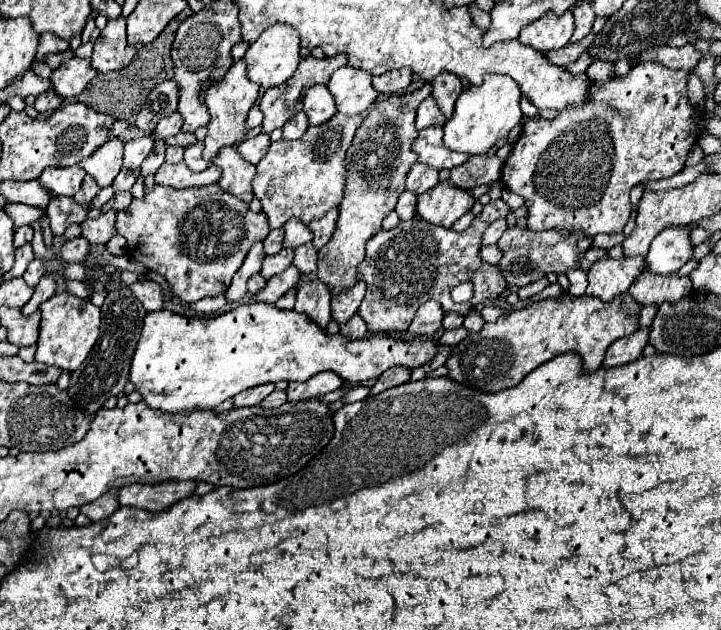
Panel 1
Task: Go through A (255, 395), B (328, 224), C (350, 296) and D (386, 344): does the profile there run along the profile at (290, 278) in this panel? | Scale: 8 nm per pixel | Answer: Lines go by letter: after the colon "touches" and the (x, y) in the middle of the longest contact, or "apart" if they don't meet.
A: apart
B: apart
C: apart
D: touches (261, 302)

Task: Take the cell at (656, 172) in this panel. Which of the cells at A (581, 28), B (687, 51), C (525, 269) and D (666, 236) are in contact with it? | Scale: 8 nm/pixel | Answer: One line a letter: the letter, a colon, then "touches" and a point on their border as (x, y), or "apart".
A: apart
B: touches (665, 65)
C: touches (560, 230)
D: apart

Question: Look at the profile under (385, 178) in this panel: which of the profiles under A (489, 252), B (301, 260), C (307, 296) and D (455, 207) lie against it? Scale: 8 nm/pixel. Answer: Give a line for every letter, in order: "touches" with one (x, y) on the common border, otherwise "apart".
A: apart
B: touches (317, 260)
C: touches (325, 284)
D: apart

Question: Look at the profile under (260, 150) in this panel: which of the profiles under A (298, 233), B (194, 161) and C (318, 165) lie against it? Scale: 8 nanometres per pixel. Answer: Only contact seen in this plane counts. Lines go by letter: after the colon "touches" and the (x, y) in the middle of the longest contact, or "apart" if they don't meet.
A: apart
B: apart
C: touches (265, 155)

